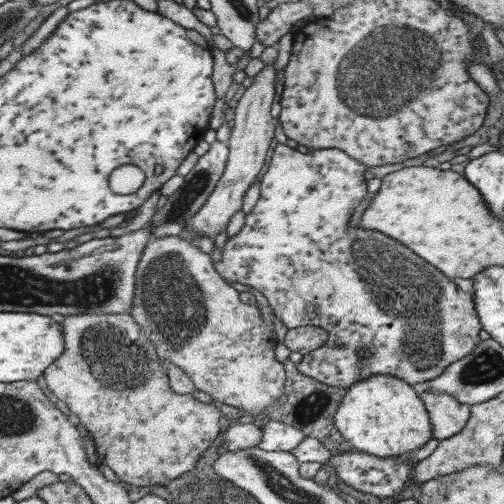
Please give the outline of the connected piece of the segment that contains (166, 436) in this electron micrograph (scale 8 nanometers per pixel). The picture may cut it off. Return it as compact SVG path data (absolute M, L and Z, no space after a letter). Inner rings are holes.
M79 313L76 315L67 315L63 317L63 334L65 334L65 344L67 350L65 353L51 364L45 371L44 378L47 382L50 391L57 396L60 401L64 401L69 408L69 411L75 414L81 421L81 424L89 431L92 440L95 443L95 450L99 459L99 464L106 464L114 471L116 476L128 484L136 486L151 486L157 484L164 487L173 479L177 480L184 476L187 472L192 472L198 464L199 458L204 455L204 452L211 448L211 444L215 442L215 438L221 430L221 410L215 408L213 402L210 404L202 404L197 402L191 395L179 395L173 393L170 388L170 377L168 376L168 365L161 358L159 352L155 348L155 344L143 336L141 326L137 324L137 320L129 313Z

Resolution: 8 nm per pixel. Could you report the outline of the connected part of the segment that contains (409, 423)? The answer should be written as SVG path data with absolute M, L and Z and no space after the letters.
M375 374L357 379L344 390L333 415L333 426L353 450L378 458L415 454L429 438L429 418L423 402L411 385L391 375Z

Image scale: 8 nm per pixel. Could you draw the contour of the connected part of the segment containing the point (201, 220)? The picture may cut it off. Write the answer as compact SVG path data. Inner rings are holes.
M264 64L264 68L253 78L253 84L246 88L235 107L234 126L228 139L230 154L227 168L205 206L185 227L187 234L201 234L201 236L210 236L211 240L215 240L223 230L227 230L231 218L243 208L247 190L255 184L263 166L267 164L267 154L269 154L273 138L275 138L277 120L271 116L271 104L275 100L275 76L277 74L273 65Z

